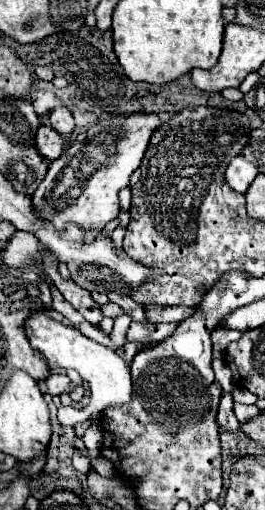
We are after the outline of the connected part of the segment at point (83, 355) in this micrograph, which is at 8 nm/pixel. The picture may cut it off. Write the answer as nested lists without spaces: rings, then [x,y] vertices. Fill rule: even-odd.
[[[32,315],[24,321],[22,327],[26,331],[26,337],[30,339],[30,345],[46,357],[48,367],[52,371],[74,369],[80,373],[82,381],[86,381],[90,387],[90,401],[86,407],[75,409],[73,406],[62,405],[58,408],[57,416],[62,425],[78,425],[78,423],[88,421],[92,415],[100,415],[106,407],[130,403],[130,399],[132,399],[130,365],[114,349],[108,349],[108,347],[84,337],[76,327],[62,325],[58,321],[52,321],[46,315]]]

